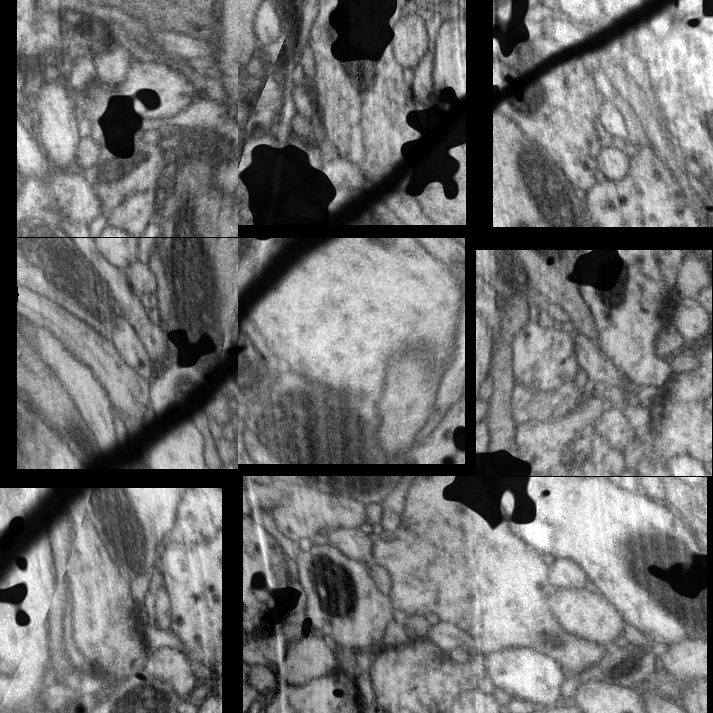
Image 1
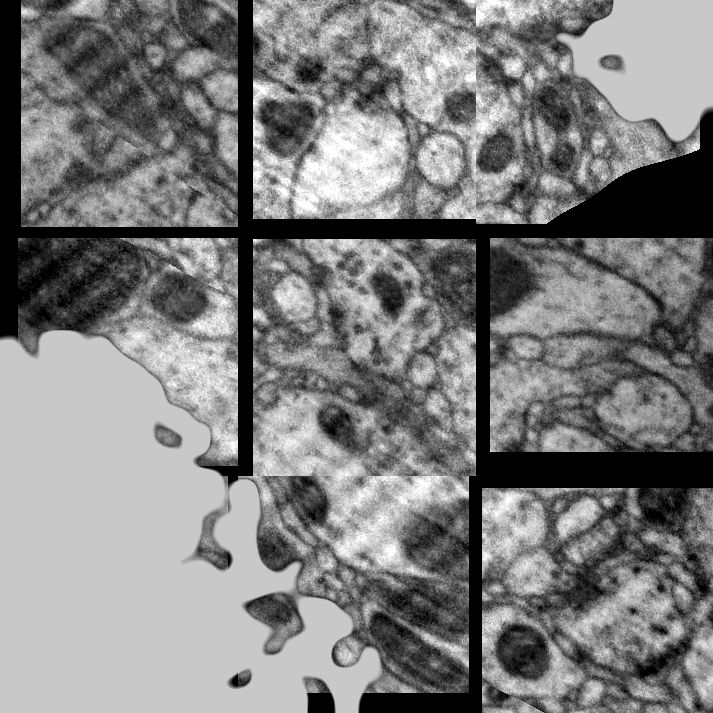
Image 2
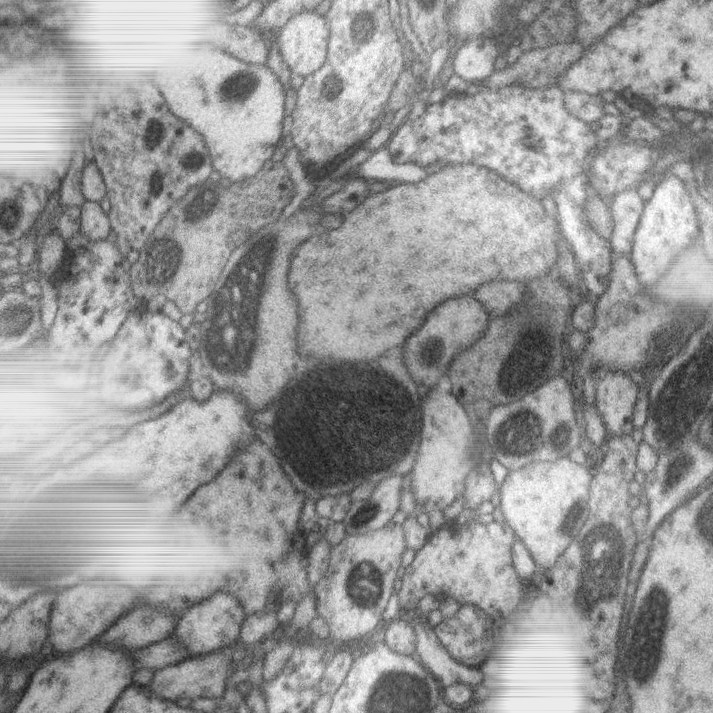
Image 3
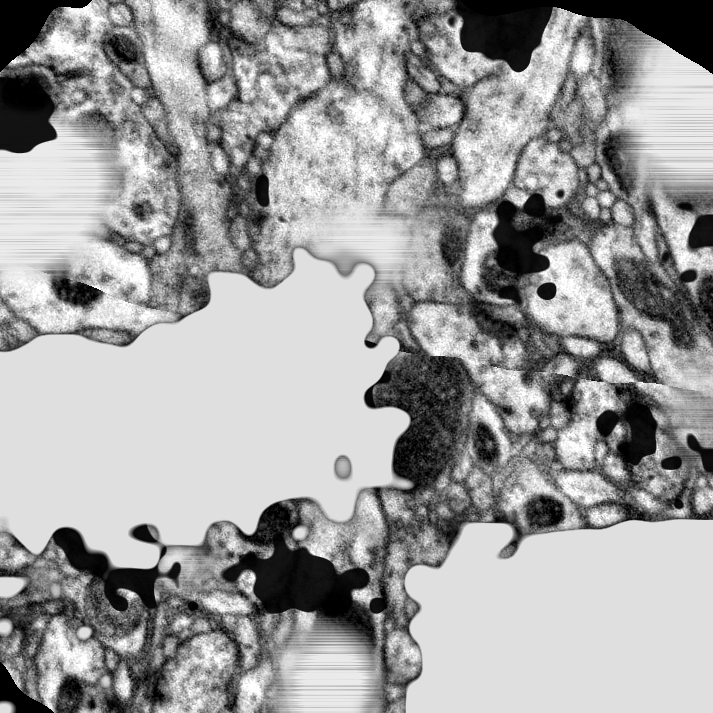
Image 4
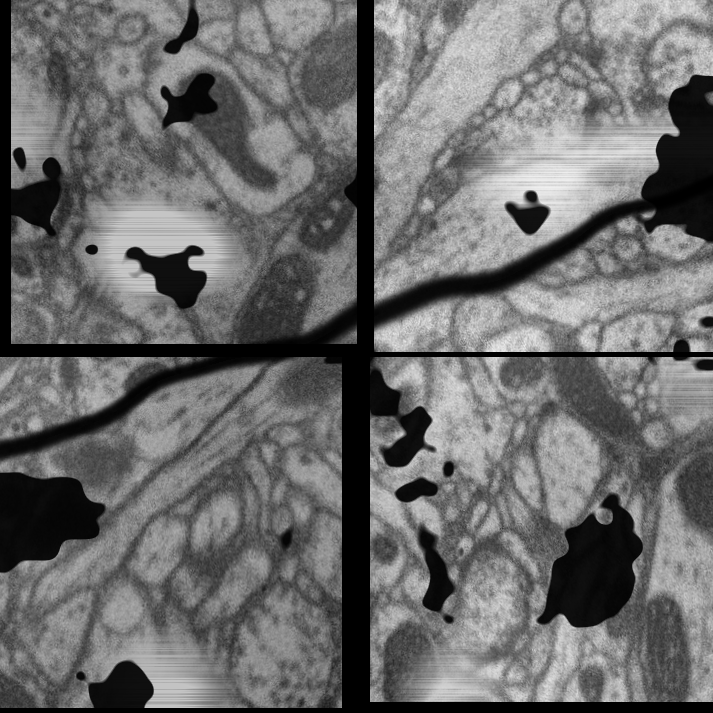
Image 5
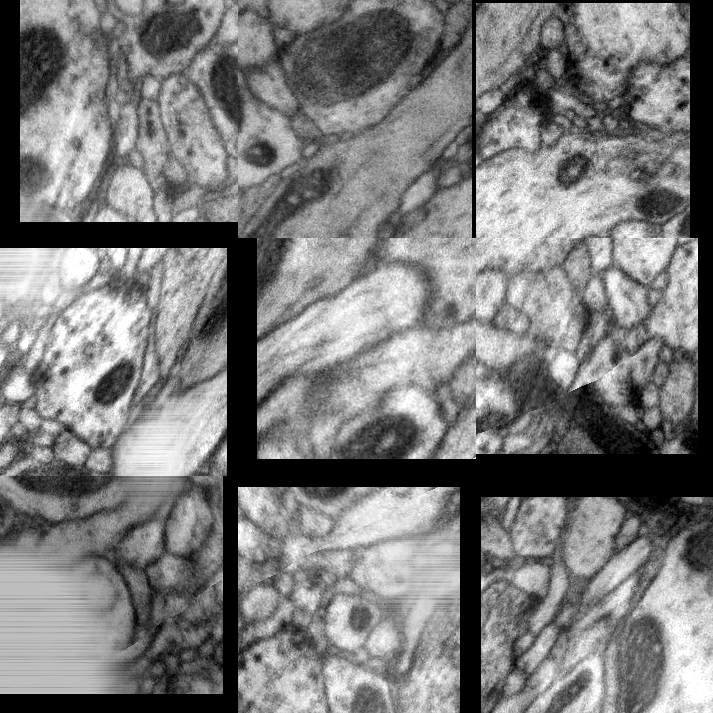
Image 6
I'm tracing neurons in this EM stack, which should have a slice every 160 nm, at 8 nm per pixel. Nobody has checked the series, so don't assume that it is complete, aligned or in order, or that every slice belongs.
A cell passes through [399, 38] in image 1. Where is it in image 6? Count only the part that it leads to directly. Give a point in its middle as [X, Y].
[306, 3]

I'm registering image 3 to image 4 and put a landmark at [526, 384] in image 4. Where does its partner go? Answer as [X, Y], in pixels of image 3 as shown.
[443, 490]

